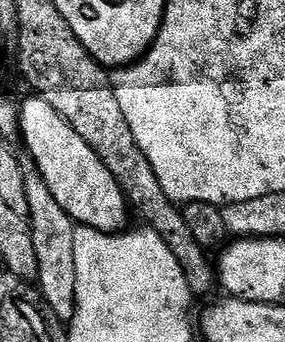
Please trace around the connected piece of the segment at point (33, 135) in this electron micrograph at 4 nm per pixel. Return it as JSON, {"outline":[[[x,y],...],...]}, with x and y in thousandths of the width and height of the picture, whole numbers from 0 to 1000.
{"outline":[[[105,287],[77,292],[67,316],[67,377],[74,406],[95,415],[91,450],[130,482],[158,541],[172,541],[172,564],[200,576],[214,611],[228,611],[274,661],[428,678],[449,661],[453,585],[396,506],[368,494],[354,459],[340,459],[284,401],[270,401],[270,377],[256,377],[256,365],[242,365],[242,354],[172,307],[172,295]]]}

